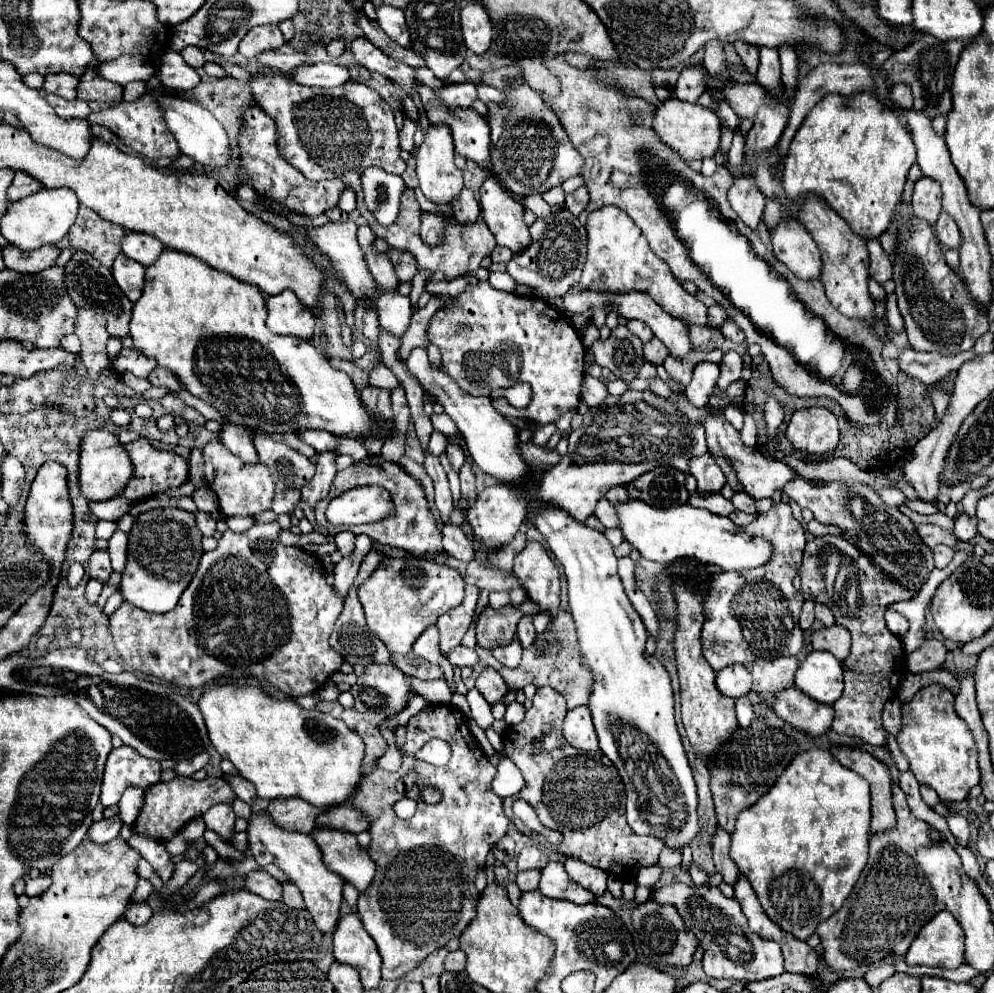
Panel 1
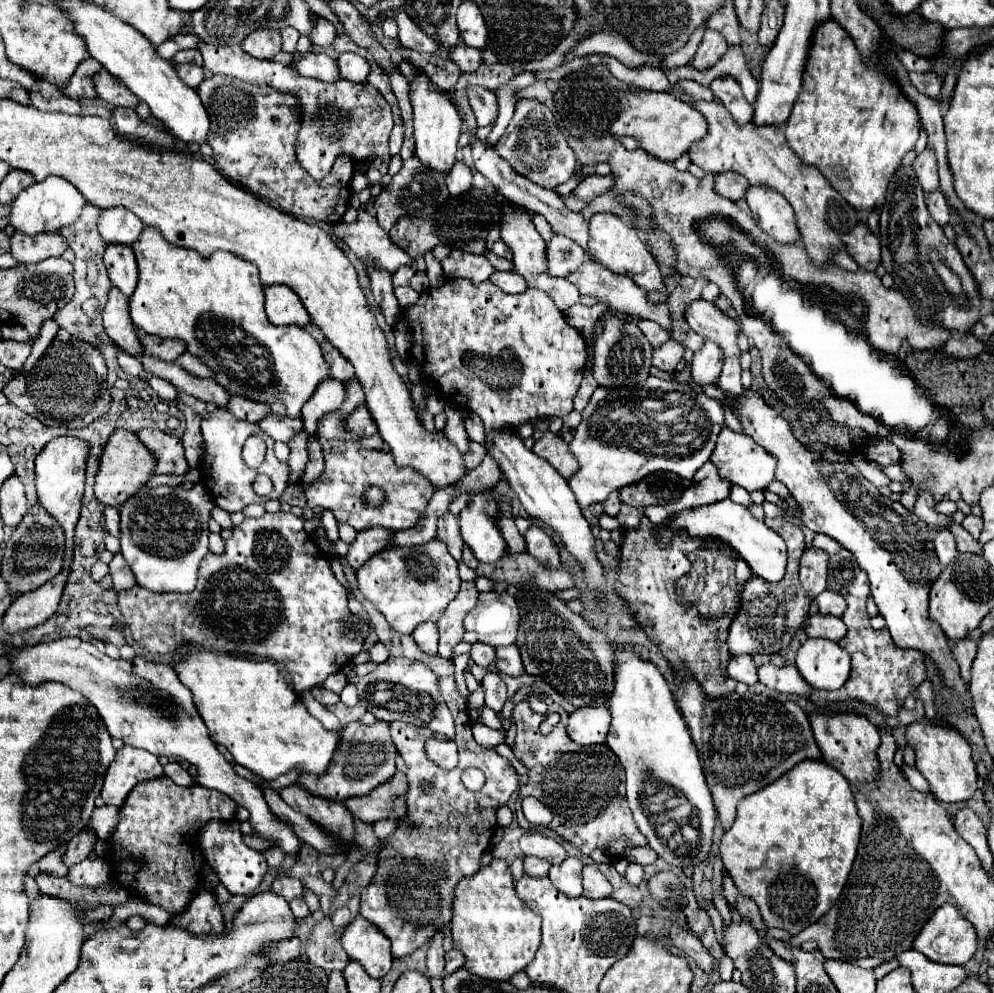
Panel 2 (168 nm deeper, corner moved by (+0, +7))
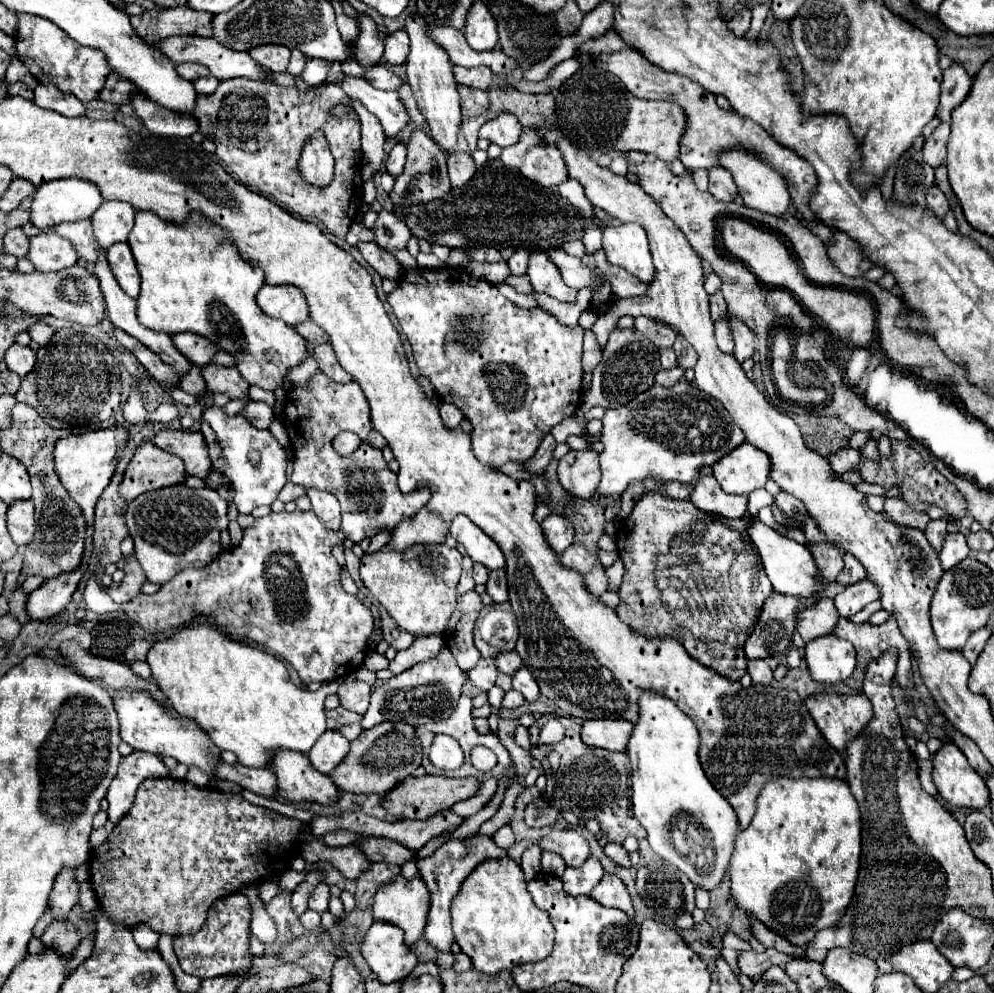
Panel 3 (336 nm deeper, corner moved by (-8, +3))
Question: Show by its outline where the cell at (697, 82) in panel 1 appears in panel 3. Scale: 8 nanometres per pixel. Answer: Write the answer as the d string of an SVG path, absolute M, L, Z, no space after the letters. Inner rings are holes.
M743 8L739 10L731 20L729 20L729 30L733 30L737 36L743 36L749 26L751 26L751 8Z

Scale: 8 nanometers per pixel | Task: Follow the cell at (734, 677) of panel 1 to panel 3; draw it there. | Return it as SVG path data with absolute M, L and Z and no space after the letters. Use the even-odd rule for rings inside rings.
M749 660L747 672L753 678L753 684L771 684L773 682L773 670L765 660Z

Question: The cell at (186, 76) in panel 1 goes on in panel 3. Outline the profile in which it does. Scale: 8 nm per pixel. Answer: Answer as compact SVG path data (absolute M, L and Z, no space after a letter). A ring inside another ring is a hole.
M211 76L211 78L199 78L193 84L195 84L197 94L213 94L215 88L217 88L217 84L219 84L219 80L215 76Z

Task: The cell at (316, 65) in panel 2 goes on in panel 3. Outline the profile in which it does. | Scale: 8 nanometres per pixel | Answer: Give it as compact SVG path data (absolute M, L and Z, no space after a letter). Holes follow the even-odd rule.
M343 76L343 80L339 82L339 88L343 88L347 96L361 100L363 106L377 116L387 138L397 136L399 130L411 122L405 110L405 104L401 102L397 92L377 90L367 80L353 78L353 76Z

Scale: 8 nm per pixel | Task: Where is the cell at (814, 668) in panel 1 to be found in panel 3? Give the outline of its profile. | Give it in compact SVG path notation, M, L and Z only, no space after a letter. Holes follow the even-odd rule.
M835 634L807 642L805 660L811 678L827 684L845 682L853 674L857 662L853 646Z

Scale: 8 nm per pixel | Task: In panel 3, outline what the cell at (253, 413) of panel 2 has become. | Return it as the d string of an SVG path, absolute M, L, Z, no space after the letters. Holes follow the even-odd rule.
M211 362L211 364L203 366L201 374L203 374L207 388L213 392L225 392L233 400L247 396L249 384L245 384L245 378L237 372L235 366L227 368L227 366L219 366L219 364Z

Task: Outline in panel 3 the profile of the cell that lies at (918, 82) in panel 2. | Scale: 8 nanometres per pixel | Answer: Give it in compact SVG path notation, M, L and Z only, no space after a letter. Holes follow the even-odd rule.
M953 64L943 72L943 84L941 84L941 100L937 108L937 118L941 122L951 120L951 112L955 106L959 106L971 88L971 76L965 72L961 64Z

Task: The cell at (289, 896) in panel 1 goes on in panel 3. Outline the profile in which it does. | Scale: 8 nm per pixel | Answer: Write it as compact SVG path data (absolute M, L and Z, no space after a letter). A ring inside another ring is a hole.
M307 910L303 916L301 916L301 924L307 928L307 930L317 930L321 928L321 914L313 912L313 910Z

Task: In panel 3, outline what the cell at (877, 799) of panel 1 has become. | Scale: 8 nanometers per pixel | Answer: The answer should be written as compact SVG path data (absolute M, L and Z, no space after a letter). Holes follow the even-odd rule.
M823 692L809 696L805 704L821 734L839 752L845 752L845 744L849 744L869 724L869 716L873 716L865 694Z

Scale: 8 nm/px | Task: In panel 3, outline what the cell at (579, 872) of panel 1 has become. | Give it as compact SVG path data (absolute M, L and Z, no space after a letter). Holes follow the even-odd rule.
M605 874L603 880L593 888L593 892L589 896L603 906L613 906L613 908L625 910L625 914L629 918L633 918L633 914L635 914L633 904L631 904L631 896L629 896L625 884L613 874Z

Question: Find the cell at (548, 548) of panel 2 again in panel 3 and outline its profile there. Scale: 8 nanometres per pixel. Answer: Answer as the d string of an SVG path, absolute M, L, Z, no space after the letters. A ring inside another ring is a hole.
M549 514L541 526L543 526L549 546L557 554L561 554L569 544L573 544L573 534L575 534L573 524L567 518L563 518L561 514Z

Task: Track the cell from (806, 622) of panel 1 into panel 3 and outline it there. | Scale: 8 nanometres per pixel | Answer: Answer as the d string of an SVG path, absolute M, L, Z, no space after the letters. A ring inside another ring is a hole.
M815 542L815 544L807 544L807 548L811 550L821 576L827 582L835 582L837 574L843 568L843 552L839 548L833 548L833 544L825 544L825 542Z

